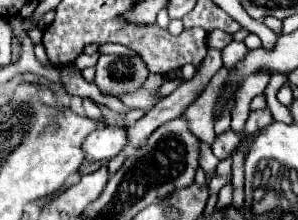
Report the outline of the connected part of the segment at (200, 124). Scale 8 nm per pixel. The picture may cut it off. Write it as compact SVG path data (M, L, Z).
M221 68L211 80L209 86L203 90L201 98L197 98L197 102L193 102L193 106L183 114L183 118L189 124L189 130L203 142L211 144L215 138L213 132L213 116L217 110L217 98L223 90L223 86L227 84L227 70Z

